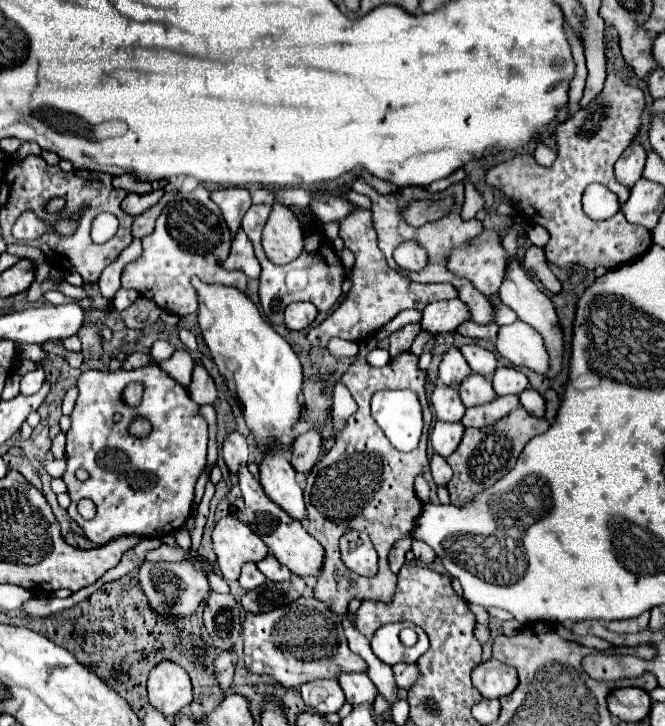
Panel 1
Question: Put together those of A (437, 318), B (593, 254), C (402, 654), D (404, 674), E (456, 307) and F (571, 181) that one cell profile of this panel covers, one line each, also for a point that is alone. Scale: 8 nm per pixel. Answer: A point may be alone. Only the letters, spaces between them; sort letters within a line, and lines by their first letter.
A E
B F
C
D

